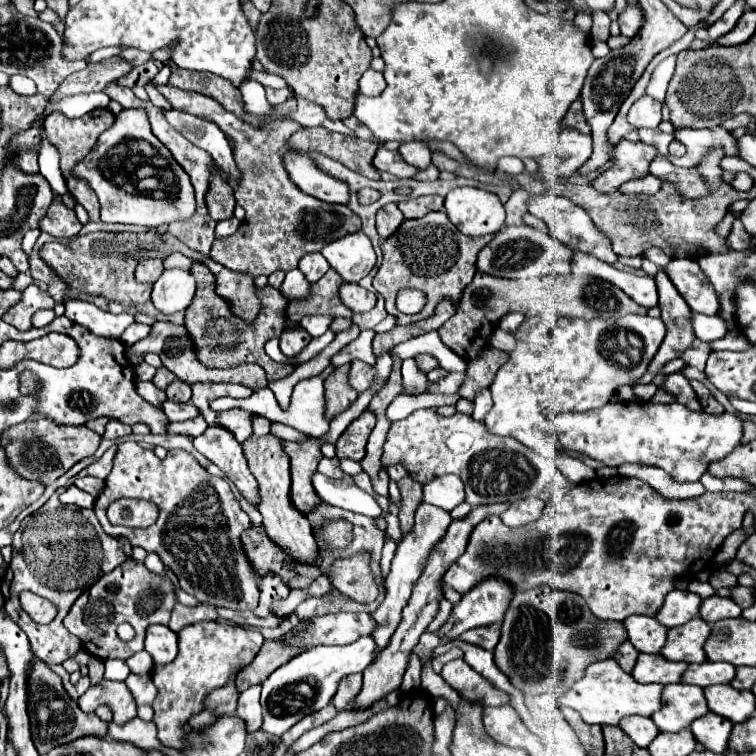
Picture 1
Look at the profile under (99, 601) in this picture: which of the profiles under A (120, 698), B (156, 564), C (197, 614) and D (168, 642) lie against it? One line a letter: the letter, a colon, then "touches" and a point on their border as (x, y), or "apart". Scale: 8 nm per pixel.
A: apart
B: touches (152, 571)
C: touches (170, 613)
D: touches (146, 629)

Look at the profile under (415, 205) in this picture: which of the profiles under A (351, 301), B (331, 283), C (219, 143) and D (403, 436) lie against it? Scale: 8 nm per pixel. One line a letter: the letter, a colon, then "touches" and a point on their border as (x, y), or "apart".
A: apart
B: apart
C: apart
D: apart

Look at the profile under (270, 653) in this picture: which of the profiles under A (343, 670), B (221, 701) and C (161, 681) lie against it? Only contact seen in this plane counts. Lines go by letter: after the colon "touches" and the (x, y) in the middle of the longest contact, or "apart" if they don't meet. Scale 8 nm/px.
A: touches (281, 665)
B: touches (235, 685)
C: touches (253, 659)

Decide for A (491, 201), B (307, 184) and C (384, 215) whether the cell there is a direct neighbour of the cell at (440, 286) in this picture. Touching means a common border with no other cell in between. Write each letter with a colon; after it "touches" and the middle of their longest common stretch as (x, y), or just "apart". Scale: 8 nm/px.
A: touches (461, 231)
B: apart
C: touches (393, 233)

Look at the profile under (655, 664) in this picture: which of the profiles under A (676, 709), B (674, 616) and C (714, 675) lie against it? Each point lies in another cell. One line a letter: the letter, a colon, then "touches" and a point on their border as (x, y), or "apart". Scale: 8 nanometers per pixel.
A: touches (672, 683)
B: apart
C: touches (683, 672)

